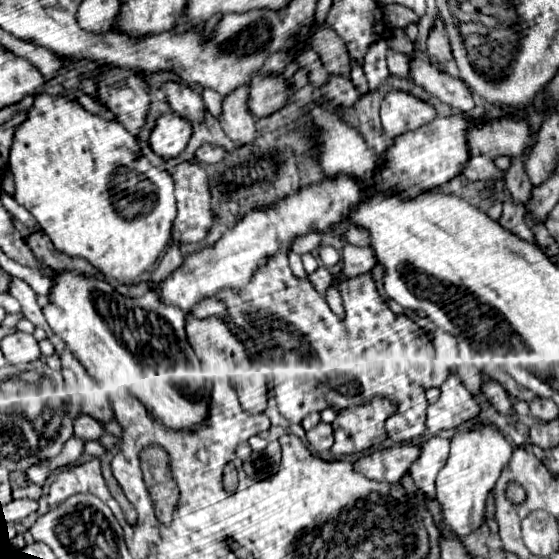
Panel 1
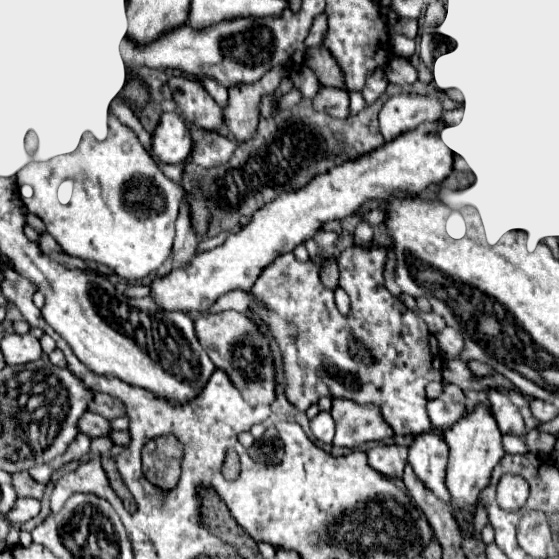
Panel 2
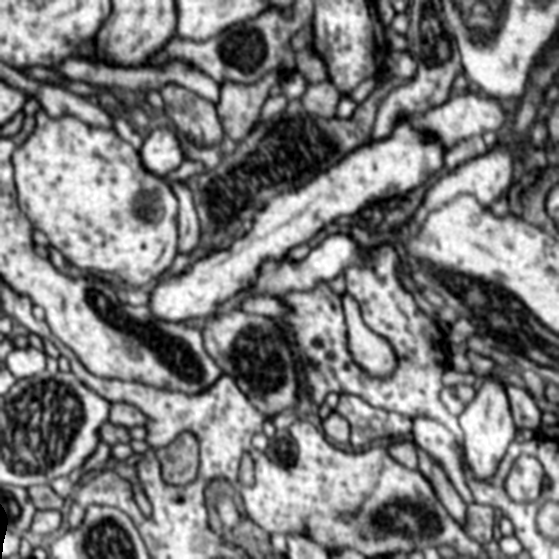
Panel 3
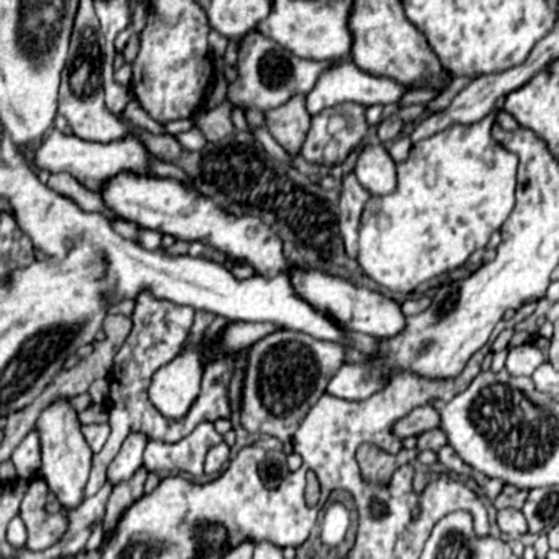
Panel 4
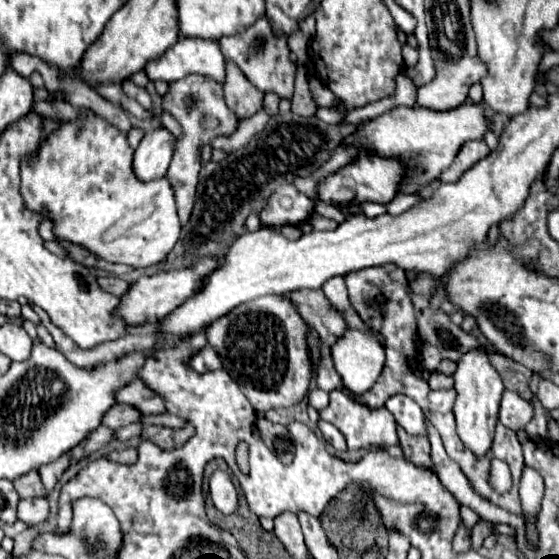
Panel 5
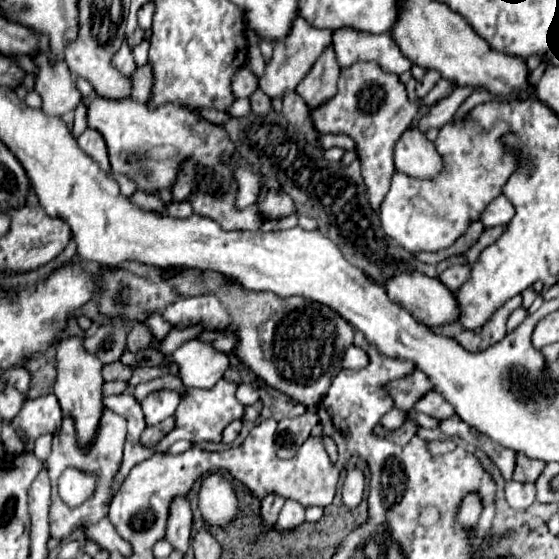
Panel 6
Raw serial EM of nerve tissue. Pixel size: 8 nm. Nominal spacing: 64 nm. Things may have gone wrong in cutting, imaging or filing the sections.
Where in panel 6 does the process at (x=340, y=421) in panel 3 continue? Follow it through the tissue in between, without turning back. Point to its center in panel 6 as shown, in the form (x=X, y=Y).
(x=233, y=429)

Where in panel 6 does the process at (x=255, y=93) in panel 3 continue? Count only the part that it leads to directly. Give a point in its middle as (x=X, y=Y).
(x=319, y=85)

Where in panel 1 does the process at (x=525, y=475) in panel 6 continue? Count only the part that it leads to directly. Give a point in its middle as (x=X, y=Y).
(x=22, y=487)

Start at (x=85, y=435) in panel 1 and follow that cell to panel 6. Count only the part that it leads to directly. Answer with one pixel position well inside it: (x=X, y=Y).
(x=432, y=404)

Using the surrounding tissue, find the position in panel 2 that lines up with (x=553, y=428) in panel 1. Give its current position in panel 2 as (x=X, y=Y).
(x=549, y=430)

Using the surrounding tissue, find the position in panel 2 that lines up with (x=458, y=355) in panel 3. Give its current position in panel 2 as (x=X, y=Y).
(x=450, y=363)

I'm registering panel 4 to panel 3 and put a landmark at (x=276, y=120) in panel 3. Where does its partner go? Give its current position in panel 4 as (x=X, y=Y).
(x=251, y=143)

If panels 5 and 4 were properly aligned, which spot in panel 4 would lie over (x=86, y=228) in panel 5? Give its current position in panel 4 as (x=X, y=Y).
(x=448, y=239)

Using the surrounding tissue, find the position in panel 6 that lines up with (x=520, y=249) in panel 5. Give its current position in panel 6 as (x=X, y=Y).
(x=42, y=248)

